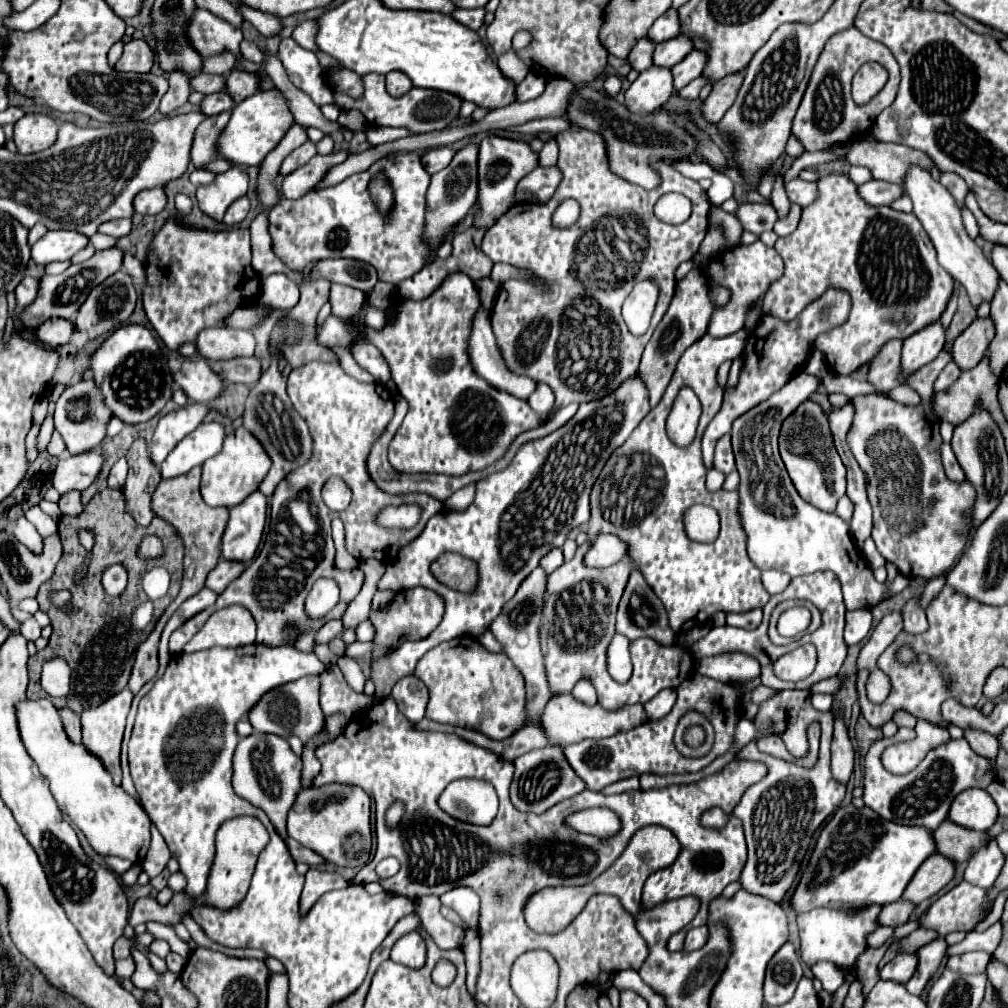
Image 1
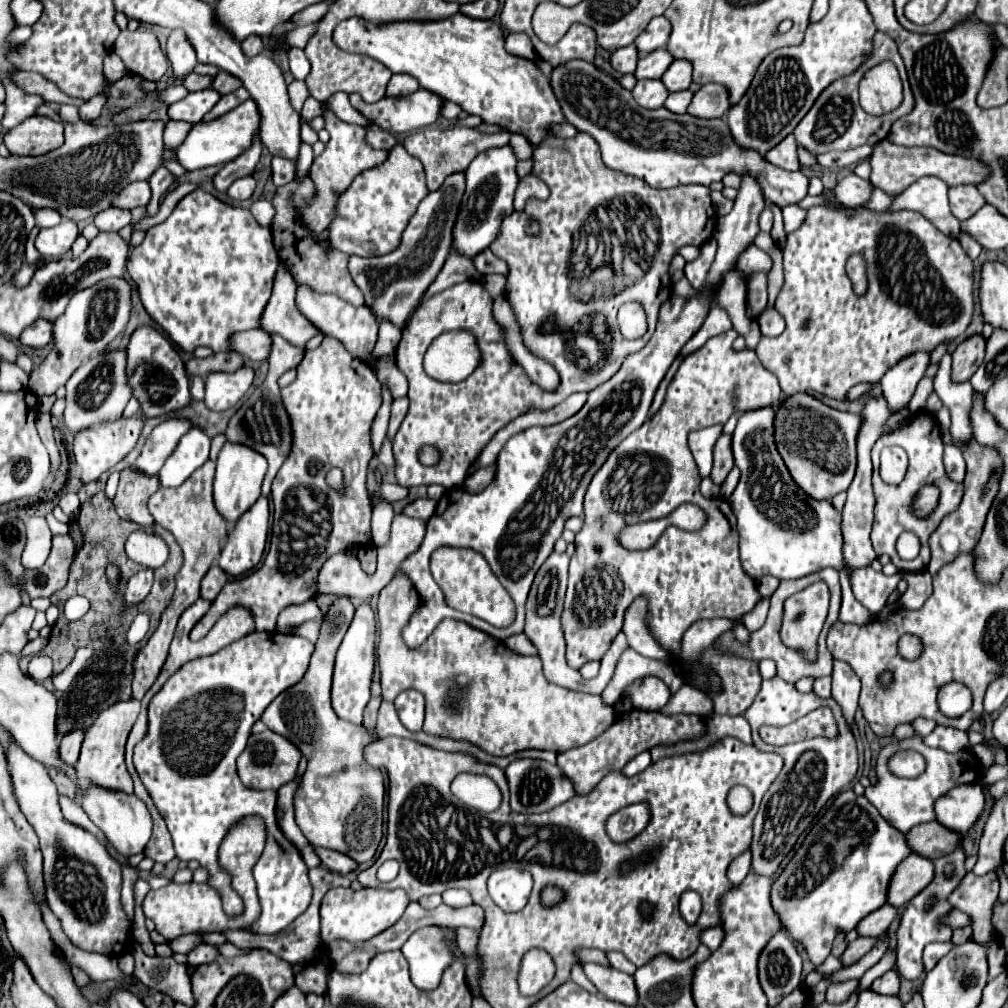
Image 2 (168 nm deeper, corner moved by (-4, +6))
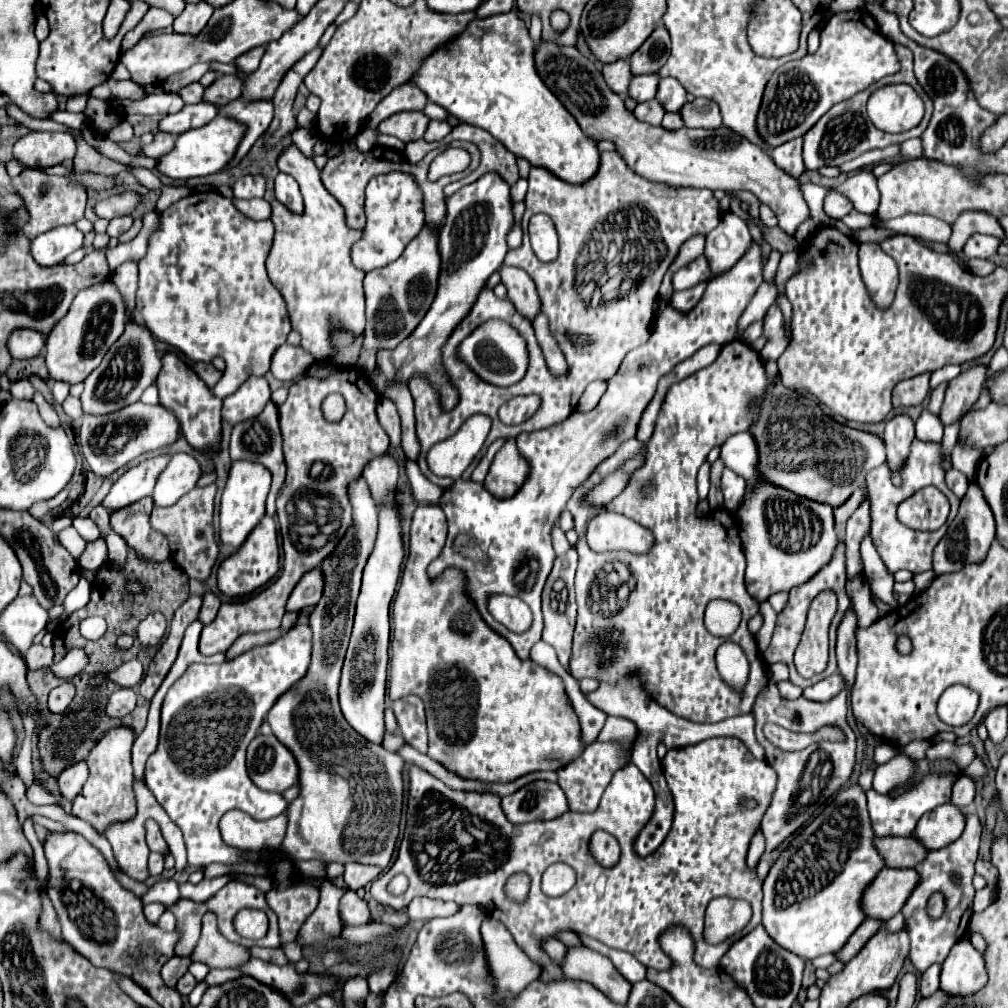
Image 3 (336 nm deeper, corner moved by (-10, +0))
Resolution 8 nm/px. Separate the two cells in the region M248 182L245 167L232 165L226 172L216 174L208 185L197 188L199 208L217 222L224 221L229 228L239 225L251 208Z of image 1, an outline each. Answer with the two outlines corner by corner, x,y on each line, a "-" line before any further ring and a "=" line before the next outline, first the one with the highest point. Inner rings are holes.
232,165
226,172
216,174
208,185
197,188
195,198
199,208
217,222
223,221
228,206
247,195
248,182
245,167
=
248,195
241,196
237,200
234,200
230,206
226,209
224,215
224,223
231,227
239,225
244,218
246,218
251,208
250,199

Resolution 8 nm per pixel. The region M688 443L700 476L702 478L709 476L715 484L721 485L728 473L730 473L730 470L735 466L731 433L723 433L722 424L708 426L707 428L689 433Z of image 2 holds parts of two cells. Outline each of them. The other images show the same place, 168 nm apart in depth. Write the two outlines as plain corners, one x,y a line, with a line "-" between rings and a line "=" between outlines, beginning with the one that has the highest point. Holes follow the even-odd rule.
713,425
689,433
688,443
700,476
706,478
713,467
713,447
723,433
723,425
=
721,433
713,447
713,467
709,477
715,484
721,485
734,466
731,433

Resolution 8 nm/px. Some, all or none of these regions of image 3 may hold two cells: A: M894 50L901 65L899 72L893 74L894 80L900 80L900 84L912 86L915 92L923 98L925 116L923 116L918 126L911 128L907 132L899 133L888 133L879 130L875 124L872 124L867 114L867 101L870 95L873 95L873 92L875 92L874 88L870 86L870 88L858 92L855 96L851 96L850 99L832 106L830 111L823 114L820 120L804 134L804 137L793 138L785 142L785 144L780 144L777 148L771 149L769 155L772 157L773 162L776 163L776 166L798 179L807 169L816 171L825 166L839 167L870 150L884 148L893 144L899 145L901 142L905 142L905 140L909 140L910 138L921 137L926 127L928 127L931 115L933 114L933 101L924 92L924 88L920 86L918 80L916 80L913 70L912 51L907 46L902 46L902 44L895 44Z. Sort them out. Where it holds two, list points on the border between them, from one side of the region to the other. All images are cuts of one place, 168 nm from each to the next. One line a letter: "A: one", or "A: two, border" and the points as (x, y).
A: two, border (803, 137), (802, 160), (807, 168)

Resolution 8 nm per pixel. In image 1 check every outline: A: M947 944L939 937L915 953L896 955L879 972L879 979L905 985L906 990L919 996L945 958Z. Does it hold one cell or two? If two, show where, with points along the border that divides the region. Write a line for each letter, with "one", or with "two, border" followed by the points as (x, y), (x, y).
A: two, border (915, 953), (916, 965), (905, 984)

